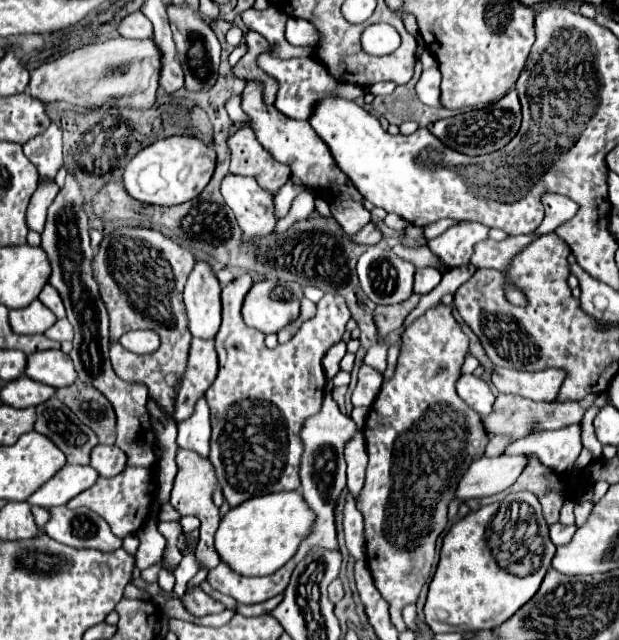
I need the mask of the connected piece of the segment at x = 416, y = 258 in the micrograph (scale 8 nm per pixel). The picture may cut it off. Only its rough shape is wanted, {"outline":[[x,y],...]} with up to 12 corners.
{"outline":[[392,247],[399,258],[416,267],[436,267],[448,271],[426,247]]}

